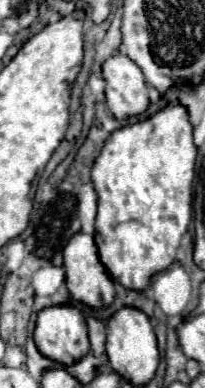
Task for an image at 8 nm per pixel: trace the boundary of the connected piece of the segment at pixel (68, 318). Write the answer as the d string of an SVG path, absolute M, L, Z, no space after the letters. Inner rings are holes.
M69 304L43 308L33 336L41 354L65 366L75 364L89 350L85 316Z

